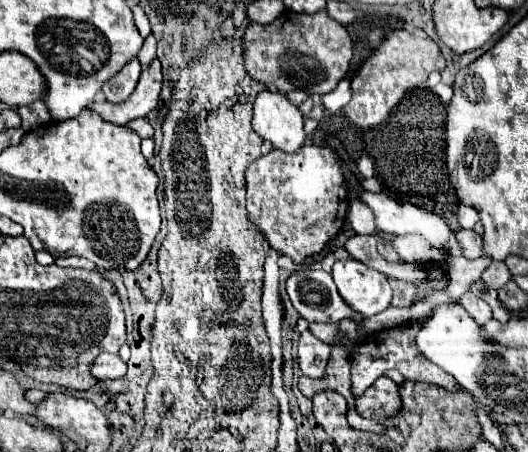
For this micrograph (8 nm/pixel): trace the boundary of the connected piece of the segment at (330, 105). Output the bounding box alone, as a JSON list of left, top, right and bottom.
[322,79,350,113]

